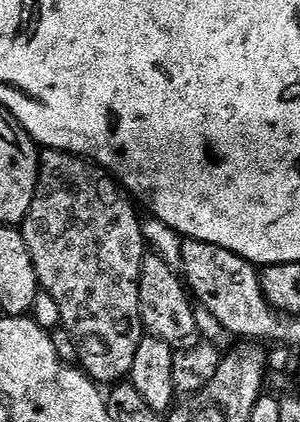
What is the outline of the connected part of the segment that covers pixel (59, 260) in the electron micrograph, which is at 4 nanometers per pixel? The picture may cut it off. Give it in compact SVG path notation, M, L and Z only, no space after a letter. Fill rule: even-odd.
M40 151L40 176L36 182L34 201L30 205L30 213L24 219L22 230L24 240L30 249L30 257L34 261L36 276L40 282L42 291L49 294L58 305L61 314L63 330L69 331L75 337L80 349L79 366L83 368L89 379L97 385L115 385L125 377L131 376L134 365L134 355L138 345L146 336L144 322L140 316L140 270L144 264L146 244L141 216L136 216L137 204L133 202L127 191L116 182L109 172L101 169L97 164L80 158L79 155L68 155L65 151Z

